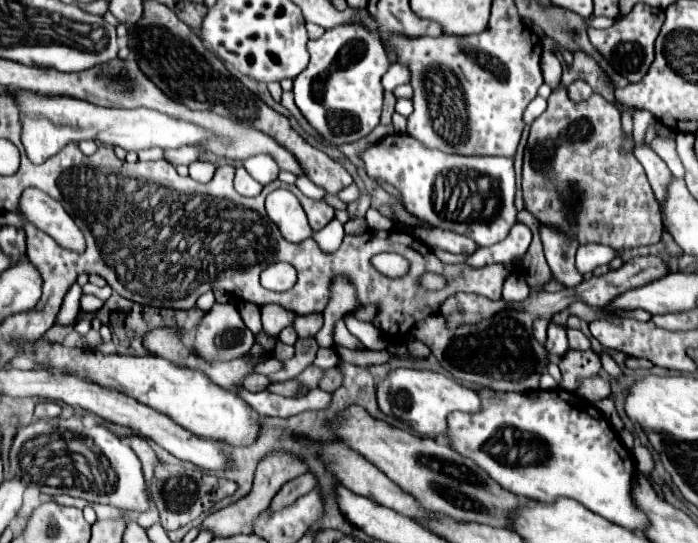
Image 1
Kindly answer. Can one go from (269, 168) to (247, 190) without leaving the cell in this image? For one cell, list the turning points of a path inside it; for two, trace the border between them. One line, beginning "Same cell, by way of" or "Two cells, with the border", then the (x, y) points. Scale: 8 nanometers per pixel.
Two cells, with the border (240, 164), (263, 186)

